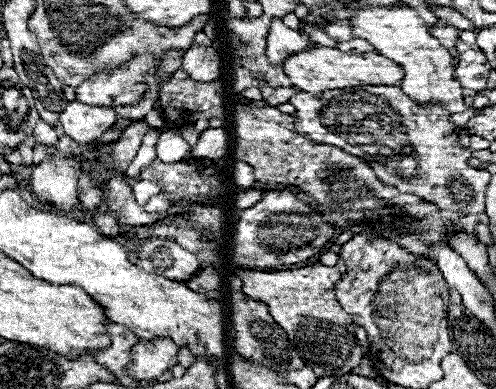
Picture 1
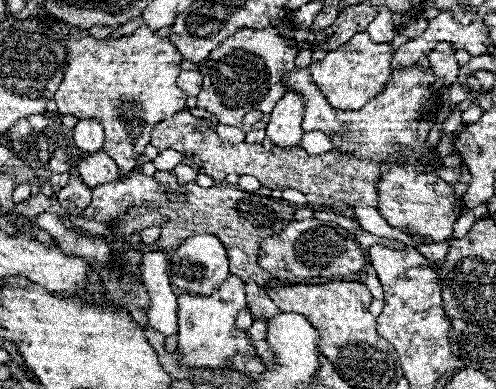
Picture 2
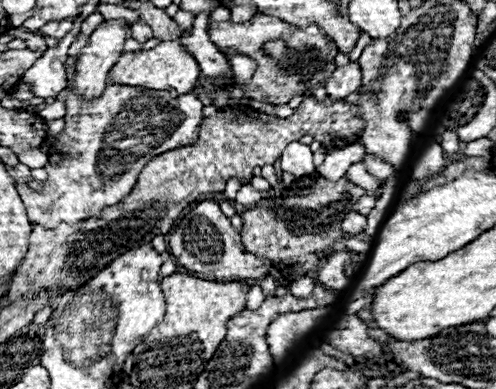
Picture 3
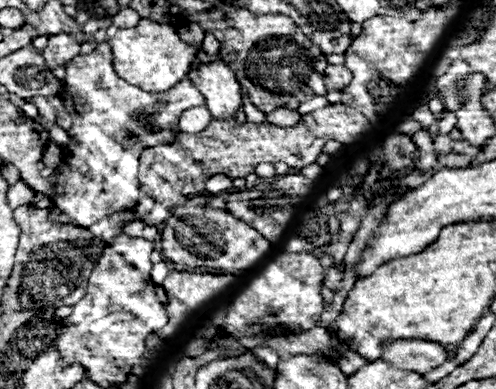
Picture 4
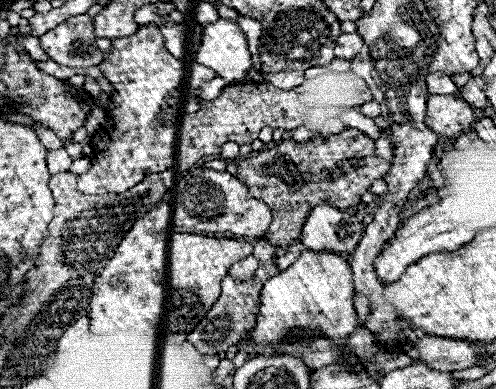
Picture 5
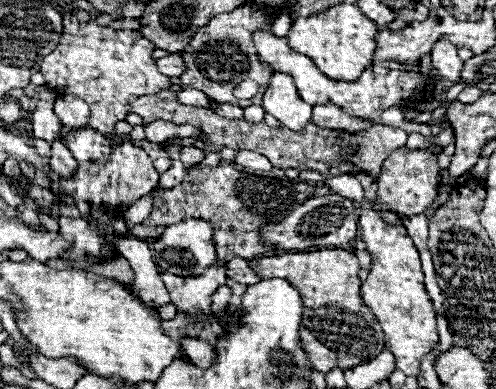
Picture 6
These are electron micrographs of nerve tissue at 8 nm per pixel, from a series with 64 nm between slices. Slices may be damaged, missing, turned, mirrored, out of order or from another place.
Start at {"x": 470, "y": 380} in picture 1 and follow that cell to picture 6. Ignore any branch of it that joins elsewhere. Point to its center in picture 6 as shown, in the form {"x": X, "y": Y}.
{"x": 457, "y": 368}

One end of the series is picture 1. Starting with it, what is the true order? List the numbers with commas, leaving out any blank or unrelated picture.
1, 3, 5, 4, 2, 6

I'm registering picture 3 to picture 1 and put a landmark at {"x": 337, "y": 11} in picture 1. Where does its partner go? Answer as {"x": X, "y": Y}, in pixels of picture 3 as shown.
{"x": 145, "y": 12}

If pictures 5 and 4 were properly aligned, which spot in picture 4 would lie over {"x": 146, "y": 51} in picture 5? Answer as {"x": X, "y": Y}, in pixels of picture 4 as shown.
{"x": 93, "y": 73}

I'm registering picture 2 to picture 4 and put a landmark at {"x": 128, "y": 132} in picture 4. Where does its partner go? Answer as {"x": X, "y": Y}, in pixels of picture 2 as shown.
{"x": 377, "y": 149}

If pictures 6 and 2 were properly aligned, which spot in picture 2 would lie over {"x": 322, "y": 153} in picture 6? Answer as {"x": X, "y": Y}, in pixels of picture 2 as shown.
{"x": 310, "y": 175}

